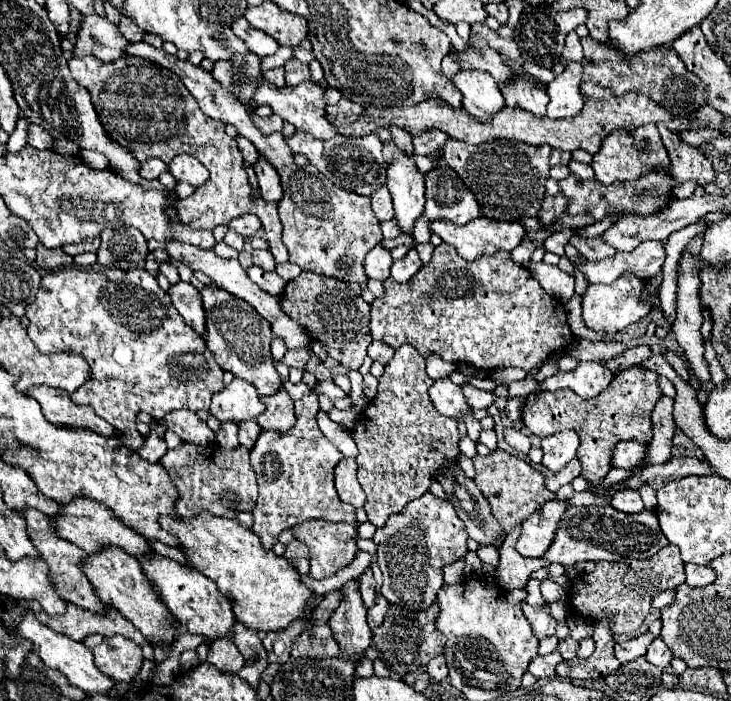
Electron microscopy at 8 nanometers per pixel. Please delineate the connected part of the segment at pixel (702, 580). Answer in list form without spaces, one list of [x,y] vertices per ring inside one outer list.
[[[685,564],[687,584],[689,586],[709,586],[715,580],[715,572],[709,566],[697,566],[697,564]]]

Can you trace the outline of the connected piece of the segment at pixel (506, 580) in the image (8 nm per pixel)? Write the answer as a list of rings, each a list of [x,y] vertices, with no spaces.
[[[520,525],[507,534],[503,546],[501,546],[501,560],[499,560],[499,566],[495,570],[495,578],[499,580],[499,586],[505,588],[505,590],[513,590],[513,588],[521,588],[527,584],[529,576],[539,570],[539,568],[545,568],[550,565],[547,560],[539,558],[539,560],[531,560],[531,558],[525,558],[521,556],[517,550],[515,550],[515,542],[520,535]]]

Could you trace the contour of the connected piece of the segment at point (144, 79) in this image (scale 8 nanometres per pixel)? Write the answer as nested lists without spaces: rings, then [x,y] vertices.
[[[73,54],[73,58],[69,60],[69,68],[71,68],[75,82],[89,90],[91,102],[93,102],[97,116],[99,116],[99,122],[103,124],[109,138],[113,142],[117,142],[119,146],[127,148],[139,162],[145,162],[145,158],[151,158],[151,156],[161,158],[163,162],[171,162],[173,156],[187,152],[191,156],[197,156],[199,162],[203,166],[207,166],[207,170],[211,172],[211,178],[207,180],[207,184],[195,188],[195,192],[189,198],[181,198],[177,202],[177,214],[179,214],[181,222],[189,222],[189,226],[197,226],[201,230],[213,230],[219,224],[227,226],[233,218],[237,218],[241,214],[255,214],[255,216],[259,216],[259,220],[263,224],[263,230],[265,230],[269,246],[271,246],[269,250],[275,256],[275,262],[277,264],[287,262],[289,256],[287,256],[287,250],[281,242],[283,226],[281,226],[281,220],[277,214],[277,202],[267,204],[267,202],[261,202],[261,198],[251,200],[251,196],[249,196],[251,184],[245,176],[243,160],[239,162],[239,148],[237,148],[235,140],[225,134],[225,122],[213,120],[207,114],[203,114],[197,100],[189,94],[185,84],[175,74],[171,74],[169,70],[165,70],[149,60],[133,58],[133,56],[123,56],[111,64],[105,64],[95,56],[81,56],[79,58]]]

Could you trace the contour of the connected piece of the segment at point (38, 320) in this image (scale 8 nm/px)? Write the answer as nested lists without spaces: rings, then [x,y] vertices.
[[[69,268],[47,274],[41,280],[41,290],[37,292],[35,302],[27,310],[27,318],[31,320],[27,332],[39,350],[73,350],[87,360],[91,368],[89,382],[73,392],[71,400],[79,406],[91,406],[99,418],[107,420],[117,430],[119,440],[131,450],[139,450],[143,446],[143,436],[135,428],[139,412],[163,418],[167,412],[179,408],[193,412],[207,410],[211,396],[223,388],[223,370],[217,366],[213,354],[209,354],[205,340],[181,322],[181,316],[173,310],[169,296],[159,288],[157,278],[143,268],[133,268],[129,272],[117,268],[101,272]]]

